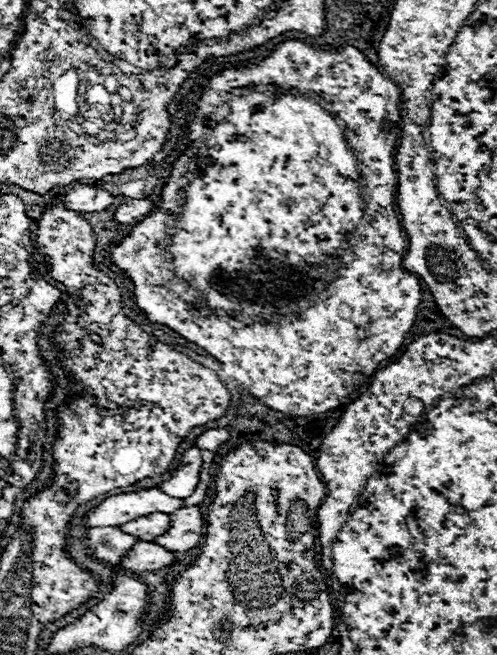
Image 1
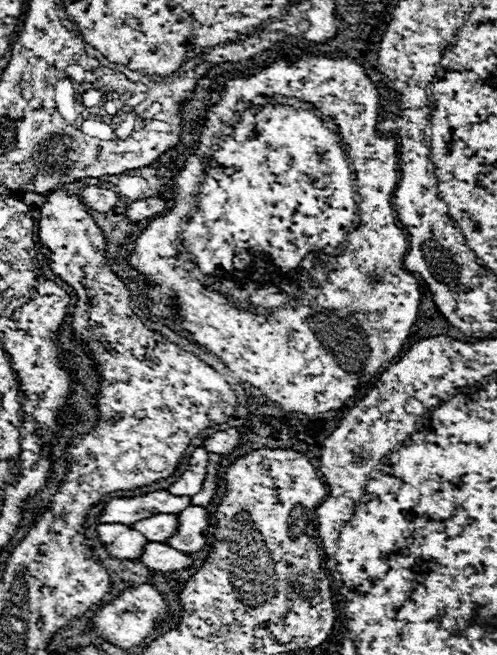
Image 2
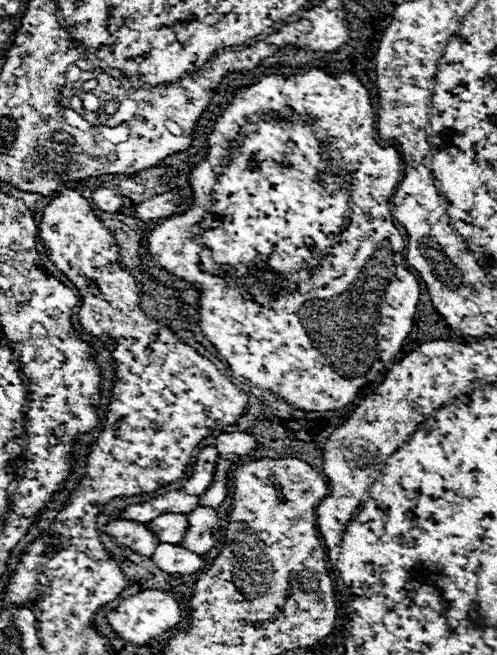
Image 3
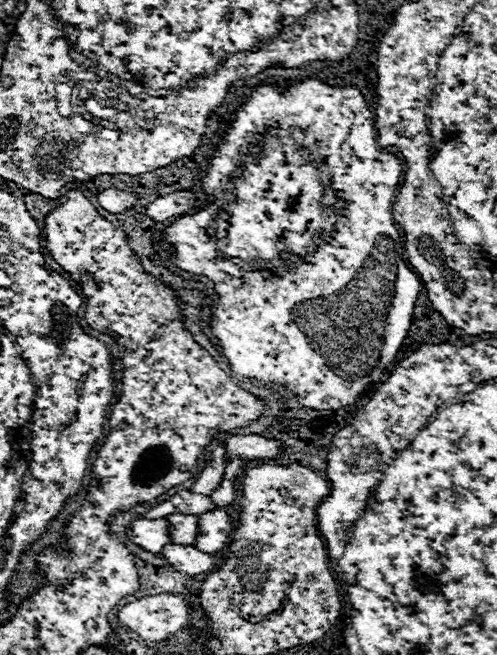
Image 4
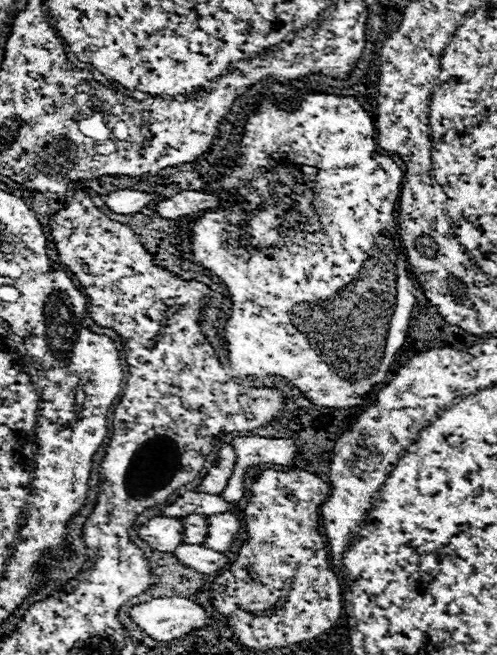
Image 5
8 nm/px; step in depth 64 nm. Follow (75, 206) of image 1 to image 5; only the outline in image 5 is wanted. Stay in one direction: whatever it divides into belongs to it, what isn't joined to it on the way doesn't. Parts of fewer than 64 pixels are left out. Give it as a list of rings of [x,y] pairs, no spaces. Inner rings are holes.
[[[116,190],[102,198],[104,198],[104,204],[112,212],[134,214],[134,212],[140,212],[142,208],[146,208],[146,204],[150,204],[154,194],[146,194],[146,192],[138,192],[138,190]]]

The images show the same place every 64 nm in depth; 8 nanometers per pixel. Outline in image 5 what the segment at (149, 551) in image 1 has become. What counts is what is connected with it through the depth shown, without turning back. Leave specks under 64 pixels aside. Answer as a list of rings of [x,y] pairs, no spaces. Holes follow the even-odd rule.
[[[182,544],[172,554],[186,568],[192,568],[192,570],[202,572],[202,574],[214,574],[214,572],[218,572],[224,566],[230,564],[230,558],[226,554],[214,552],[210,548],[202,548],[202,546],[196,546],[196,544]]]

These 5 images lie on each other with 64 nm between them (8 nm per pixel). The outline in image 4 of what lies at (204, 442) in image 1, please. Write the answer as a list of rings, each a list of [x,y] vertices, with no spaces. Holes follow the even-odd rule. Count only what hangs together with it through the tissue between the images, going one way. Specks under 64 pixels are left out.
[[[232,434],[222,440],[226,454],[236,460],[256,460],[256,458],[276,458],[280,444],[276,440],[266,440],[258,434]]]

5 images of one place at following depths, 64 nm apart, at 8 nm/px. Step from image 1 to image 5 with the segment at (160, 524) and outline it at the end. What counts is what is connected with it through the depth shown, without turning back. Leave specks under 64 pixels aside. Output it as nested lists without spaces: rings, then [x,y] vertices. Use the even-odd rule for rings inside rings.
[[[190,516],[190,518],[180,518],[184,524],[184,542],[186,544],[202,544],[206,538],[206,526],[208,518],[206,516]]]

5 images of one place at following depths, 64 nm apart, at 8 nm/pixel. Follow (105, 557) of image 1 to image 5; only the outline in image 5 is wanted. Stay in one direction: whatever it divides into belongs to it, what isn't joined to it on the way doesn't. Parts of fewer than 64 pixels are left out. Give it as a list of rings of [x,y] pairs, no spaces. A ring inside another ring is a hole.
[[[150,518],[138,526],[136,536],[144,540],[152,550],[172,552],[182,544],[182,522],[176,518]]]

